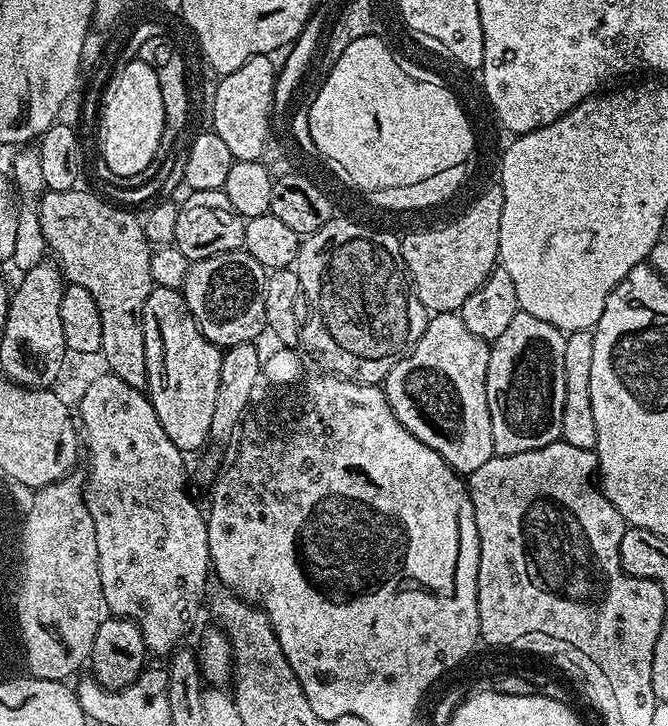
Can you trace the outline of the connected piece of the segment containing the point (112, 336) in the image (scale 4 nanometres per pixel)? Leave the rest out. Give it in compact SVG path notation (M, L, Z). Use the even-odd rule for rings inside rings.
M46 191L41 198L39 218L47 251L54 257L65 281L74 286L82 286L82 290L87 290L90 298L94 298L94 306L98 306L98 314L102 318L102 346L99 355L104 356L105 362L108 363L107 371L122 378L126 386L144 390L148 387L148 375L142 310L146 306L146 298L150 298L150 290L154 287L150 274L150 258L154 248L144 233L141 217L135 211L115 205L95 191L80 191Z

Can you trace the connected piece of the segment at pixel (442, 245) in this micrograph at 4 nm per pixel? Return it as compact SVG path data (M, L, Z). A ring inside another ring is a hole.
M487 192L484 199L474 201L471 206L460 214L454 226L445 226L444 232L427 232L408 236L404 244L405 264L412 264L412 291L422 302L429 313L455 312L459 313L462 302L486 282L492 269L497 267L500 259L500 227L502 226L502 204L500 192Z

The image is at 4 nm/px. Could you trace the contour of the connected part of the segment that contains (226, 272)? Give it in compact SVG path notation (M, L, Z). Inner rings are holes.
M237 250L234 252L223 252L222 254L214 254L210 258L206 258L205 260L194 260L189 263L188 273L186 274L186 282L184 283L184 287L182 289L184 294L184 301L186 302L186 306L190 310L190 314L194 318L194 322L198 326L198 330L202 330L202 334L206 337L210 342L214 342L216 347L221 350L227 350L229 348L233 348L234 346L238 346L239 344L250 344L253 343L257 338L256 335L261 331L262 333L265 331L266 325L264 322L264 282L266 279L266 269L260 265L254 257L251 256L250 253L245 252L243 250Z

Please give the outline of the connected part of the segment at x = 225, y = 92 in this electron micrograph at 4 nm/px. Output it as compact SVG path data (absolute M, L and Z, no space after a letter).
M255 56L238 70L220 76L217 79L216 93L212 96L211 131L226 142L233 161L260 160L264 148L270 144L270 125L272 123L272 102L275 98L275 86L278 69L270 66L270 58Z

